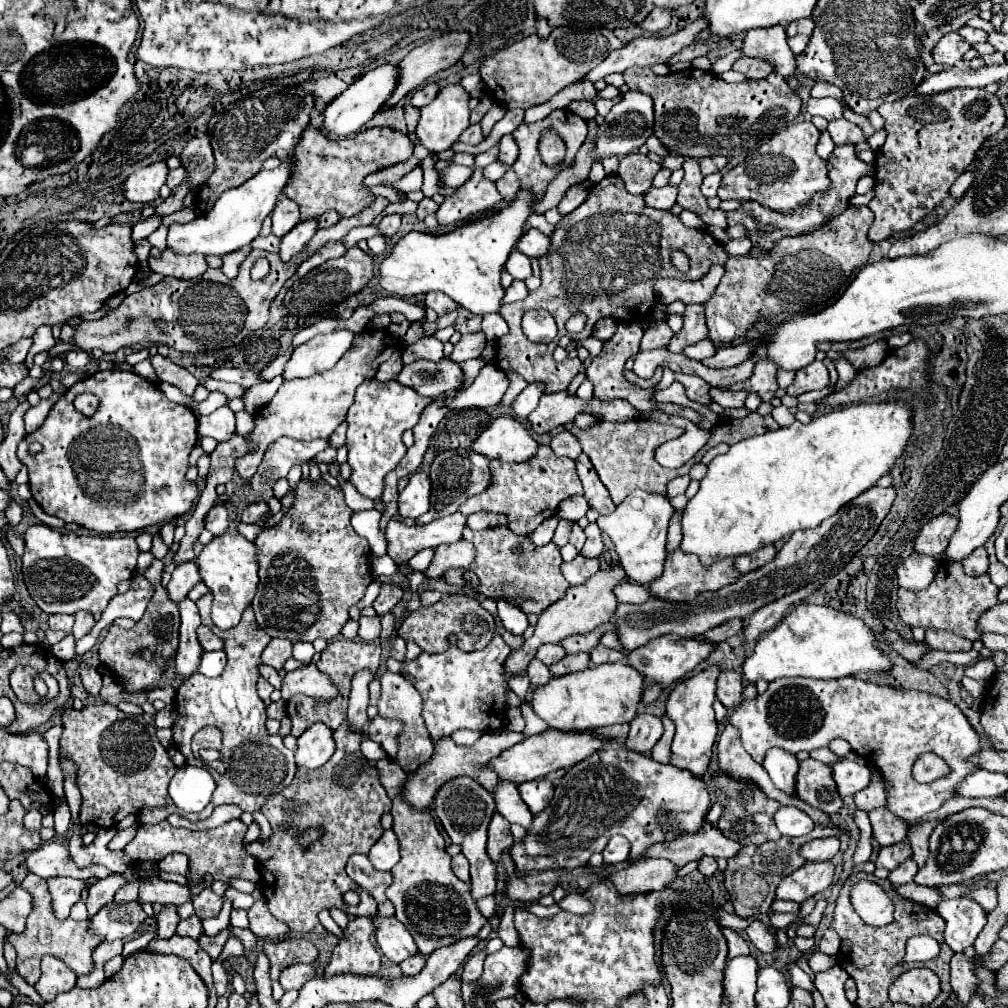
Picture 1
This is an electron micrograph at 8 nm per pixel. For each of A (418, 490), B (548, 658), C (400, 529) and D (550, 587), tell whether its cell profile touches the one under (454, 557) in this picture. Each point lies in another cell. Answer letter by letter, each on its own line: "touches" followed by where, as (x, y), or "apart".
A: apart
B: apart
C: touches (447, 543)
D: touches (471, 561)

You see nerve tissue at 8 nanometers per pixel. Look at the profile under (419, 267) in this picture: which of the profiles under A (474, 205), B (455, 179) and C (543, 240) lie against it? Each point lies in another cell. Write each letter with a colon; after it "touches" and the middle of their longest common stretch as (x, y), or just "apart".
A: touches (477, 216)
B: apart
C: touches (519, 237)

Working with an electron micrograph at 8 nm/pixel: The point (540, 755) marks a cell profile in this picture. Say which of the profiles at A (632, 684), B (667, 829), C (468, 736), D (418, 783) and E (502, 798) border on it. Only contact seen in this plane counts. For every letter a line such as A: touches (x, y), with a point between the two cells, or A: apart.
A: touches (570, 730)
B: touches (587, 757)
C: apart
D: touches (500, 754)
E: touches (507, 781)

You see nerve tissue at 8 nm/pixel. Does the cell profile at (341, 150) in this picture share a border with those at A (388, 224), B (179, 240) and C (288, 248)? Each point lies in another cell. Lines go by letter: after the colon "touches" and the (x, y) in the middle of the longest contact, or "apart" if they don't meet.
A: apart
B: touches (289, 175)
C: touches (309, 219)

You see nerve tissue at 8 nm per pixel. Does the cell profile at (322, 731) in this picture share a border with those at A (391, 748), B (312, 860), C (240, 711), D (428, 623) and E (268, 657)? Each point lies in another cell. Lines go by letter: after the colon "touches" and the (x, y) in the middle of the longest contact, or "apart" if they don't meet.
A: apart
B: touches (334, 747)
C: touches (294, 760)
D: apart
E: apart

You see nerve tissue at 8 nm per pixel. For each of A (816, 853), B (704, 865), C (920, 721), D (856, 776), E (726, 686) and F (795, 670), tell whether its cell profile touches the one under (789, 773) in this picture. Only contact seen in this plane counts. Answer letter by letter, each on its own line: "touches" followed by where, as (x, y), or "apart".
A: apart
B: apart
C: touches (780, 749)
D: apart
E: apart
F: apart

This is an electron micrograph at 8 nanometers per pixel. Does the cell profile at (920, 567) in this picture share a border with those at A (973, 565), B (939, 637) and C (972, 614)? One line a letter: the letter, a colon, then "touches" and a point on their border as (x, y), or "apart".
A: apart
B: apart
C: touches (929, 583)

